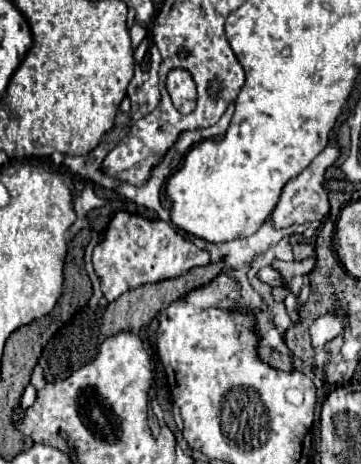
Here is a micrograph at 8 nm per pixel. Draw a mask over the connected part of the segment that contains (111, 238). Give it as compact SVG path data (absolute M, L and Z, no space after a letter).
M119 212L113 216L103 242L93 250L93 268L101 278L101 290L107 302L115 302L123 292L137 286L161 282L165 278L179 278L191 268L207 264L207 252L199 250L171 224L161 220L145 220L129 212Z

